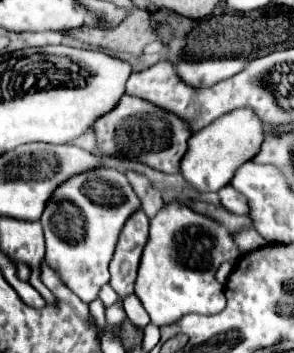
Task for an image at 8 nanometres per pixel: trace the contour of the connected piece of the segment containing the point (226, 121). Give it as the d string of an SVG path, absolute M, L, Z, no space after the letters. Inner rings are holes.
M249 107L235 109L219 117L211 125L203 127L189 139L189 151L181 161L181 173L199 193L219 191L233 179L235 171L243 163L251 161L259 153L261 143L263 143L263 125L257 113Z

